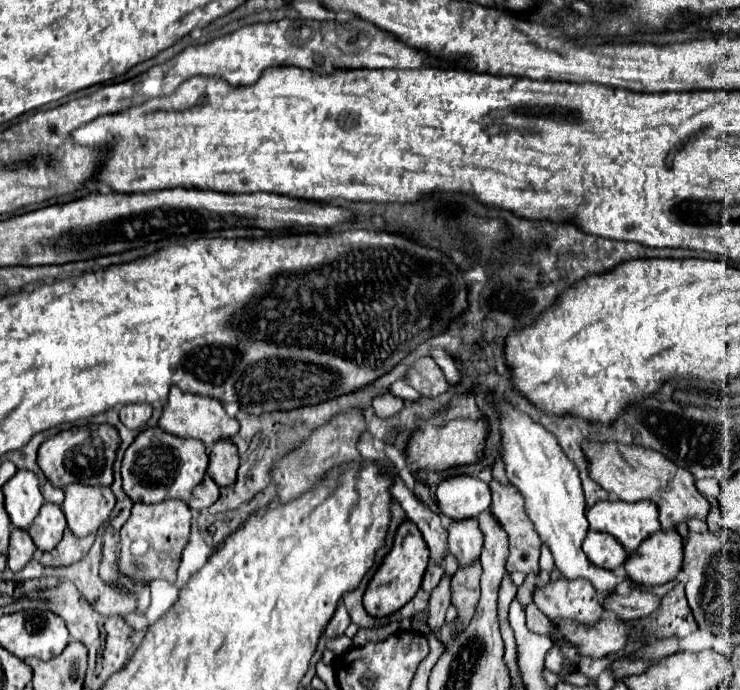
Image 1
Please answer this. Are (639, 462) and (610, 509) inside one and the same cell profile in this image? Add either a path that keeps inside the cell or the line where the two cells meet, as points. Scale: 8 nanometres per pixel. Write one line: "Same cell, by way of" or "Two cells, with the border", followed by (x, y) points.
Two cells, with the border (610, 497), (622, 500), (623, 502), (651, 500), (651, 502), (655, 503), (656, 507), (658, 508), (659, 522), (661, 523), (662, 529)

